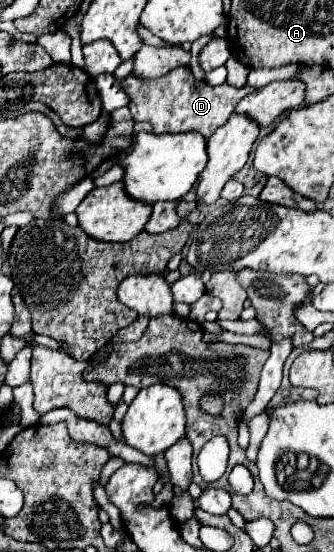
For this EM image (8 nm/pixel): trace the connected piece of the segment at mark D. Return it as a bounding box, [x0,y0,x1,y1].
[123,66,257,138]

